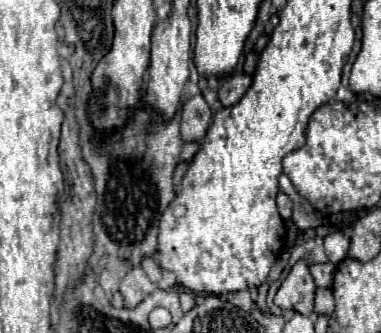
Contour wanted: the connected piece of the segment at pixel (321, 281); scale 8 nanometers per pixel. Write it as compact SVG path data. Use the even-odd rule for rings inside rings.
M321 263L321 265L309 265L309 271L315 279L315 283L319 287L331 287L333 285L333 271L335 271L335 265L333 263Z

